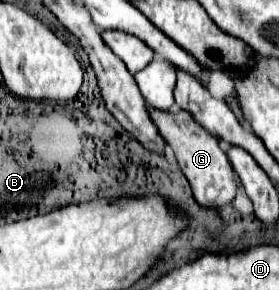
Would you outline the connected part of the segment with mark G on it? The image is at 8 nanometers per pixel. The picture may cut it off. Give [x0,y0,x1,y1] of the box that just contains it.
[149,107,239,207]

